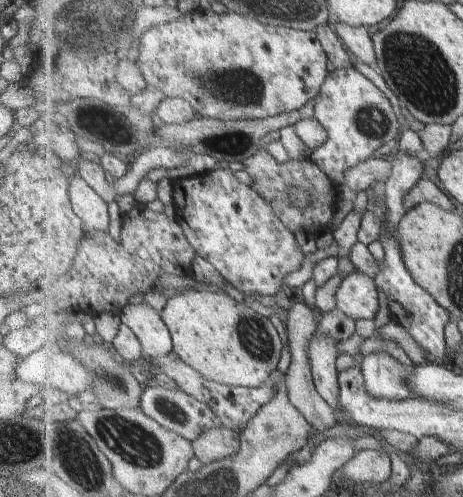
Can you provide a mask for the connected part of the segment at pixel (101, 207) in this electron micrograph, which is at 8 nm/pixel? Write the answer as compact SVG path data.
M71 168L69 194L74 211L83 220L87 233L93 229L106 230L109 226L107 201L78 173Z

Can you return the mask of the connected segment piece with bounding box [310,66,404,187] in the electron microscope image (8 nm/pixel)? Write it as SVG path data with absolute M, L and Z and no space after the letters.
M352 66L335 68L329 74L320 90L314 111L315 118L328 130L328 139L313 150L310 159L339 187L346 184L346 175L351 169L371 158L381 146L397 140L404 132L391 100L365 74Z

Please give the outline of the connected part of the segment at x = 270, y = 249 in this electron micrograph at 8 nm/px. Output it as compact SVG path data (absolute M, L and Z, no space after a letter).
M219 168L214 171L210 170L208 172L201 172L200 174L178 178L172 181L171 185L171 193L176 210L177 221L183 227L187 240L189 240L191 246L193 246L200 257L213 265L227 282L235 286L246 298L257 295L259 297L270 297L277 294L281 286L283 286L285 278L287 278L291 272L295 272L295 270L301 268L301 264L303 264L306 254L303 254L303 250L301 250L301 246L299 246L299 242L297 242L297 238L295 238L293 231L282 221L282 218L276 213L272 204L267 199L264 199L264 196L259 194L257 190L243 184L243 182L235 176L235 171L231 170L231 168Z

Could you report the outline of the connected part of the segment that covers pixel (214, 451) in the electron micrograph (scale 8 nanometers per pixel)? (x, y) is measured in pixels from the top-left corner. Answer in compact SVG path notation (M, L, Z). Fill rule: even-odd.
M225 426L206 431L197 440L192 440L195 457L203 464L223 460L235 456L240 449L240 435Z

